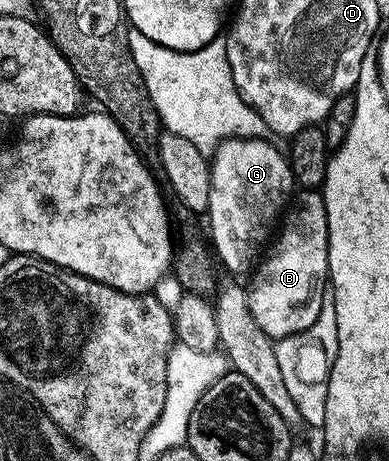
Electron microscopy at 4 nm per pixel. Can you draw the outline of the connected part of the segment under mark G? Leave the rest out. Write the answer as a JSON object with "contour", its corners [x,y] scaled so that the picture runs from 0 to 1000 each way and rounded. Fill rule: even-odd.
{"contour":[[[684,297],[581,302],[560,312],[537,347],[535,518],[558,568],[568,577],[573,570],[602,601],[622,601],[612,597],[640,590],[666,568],[761,406],[743,343],[728,330],[722,336],[689,304]]]}

